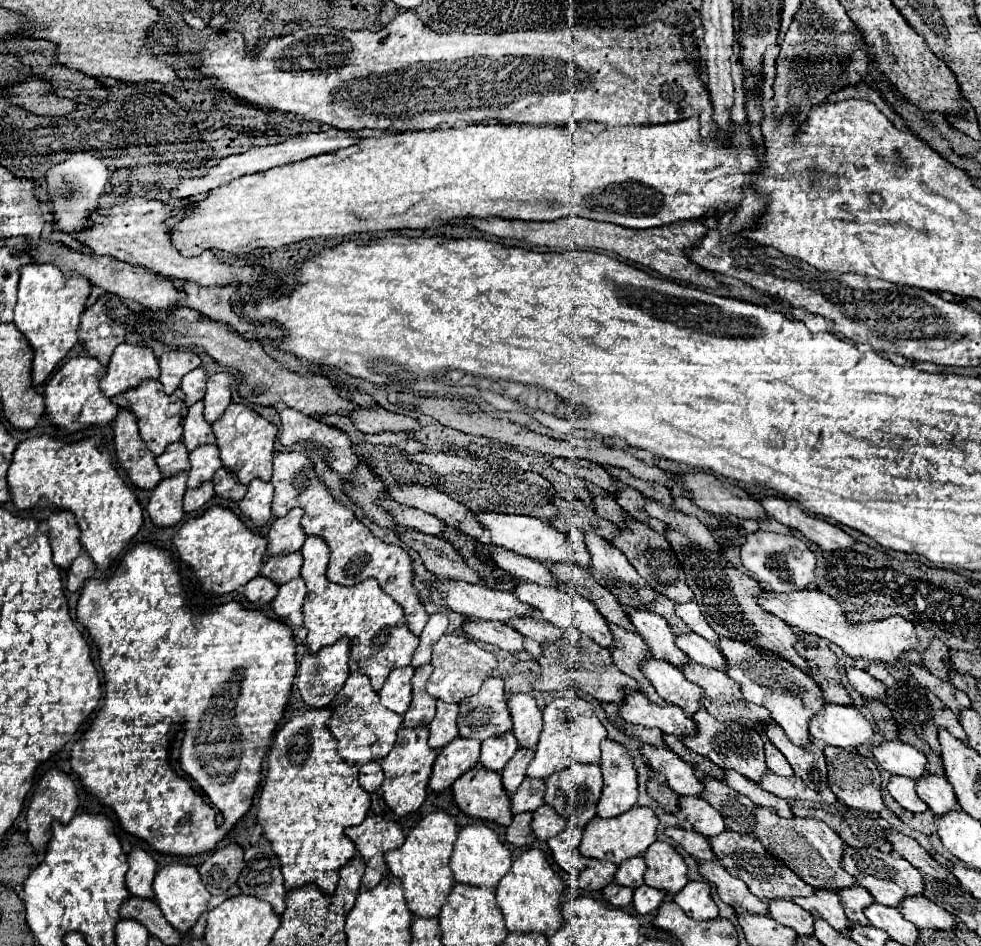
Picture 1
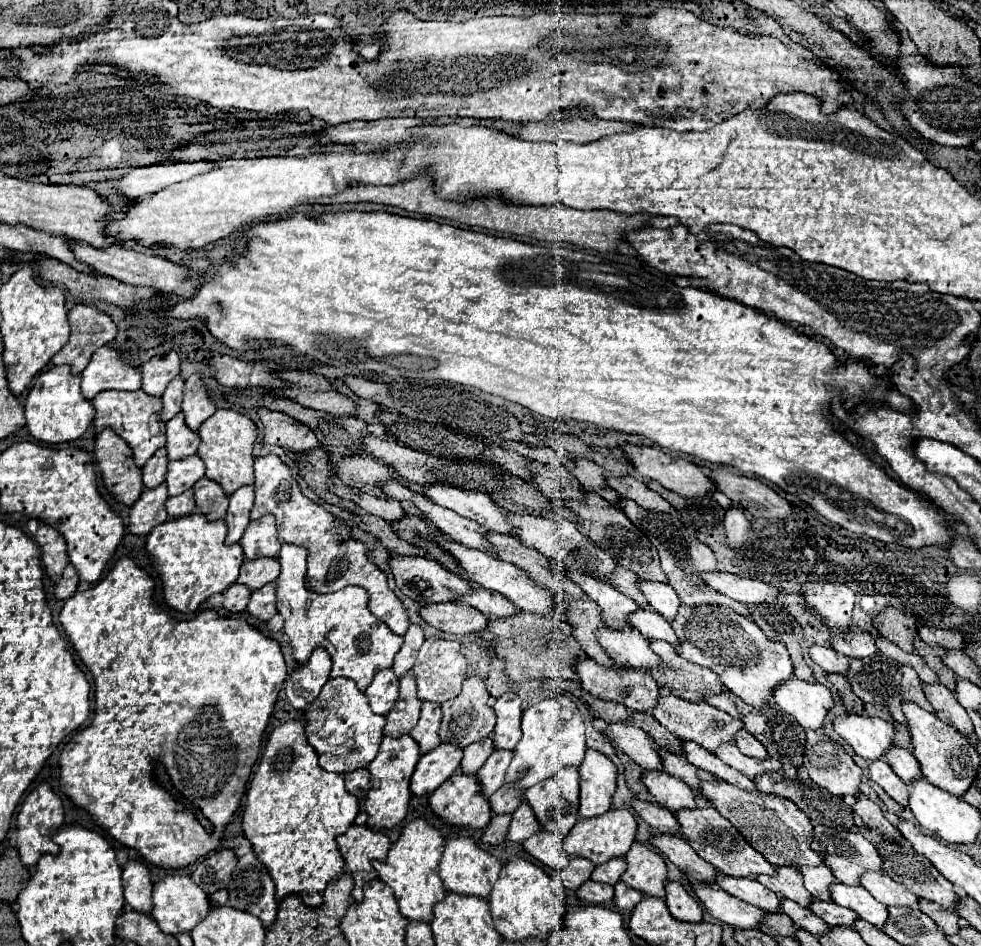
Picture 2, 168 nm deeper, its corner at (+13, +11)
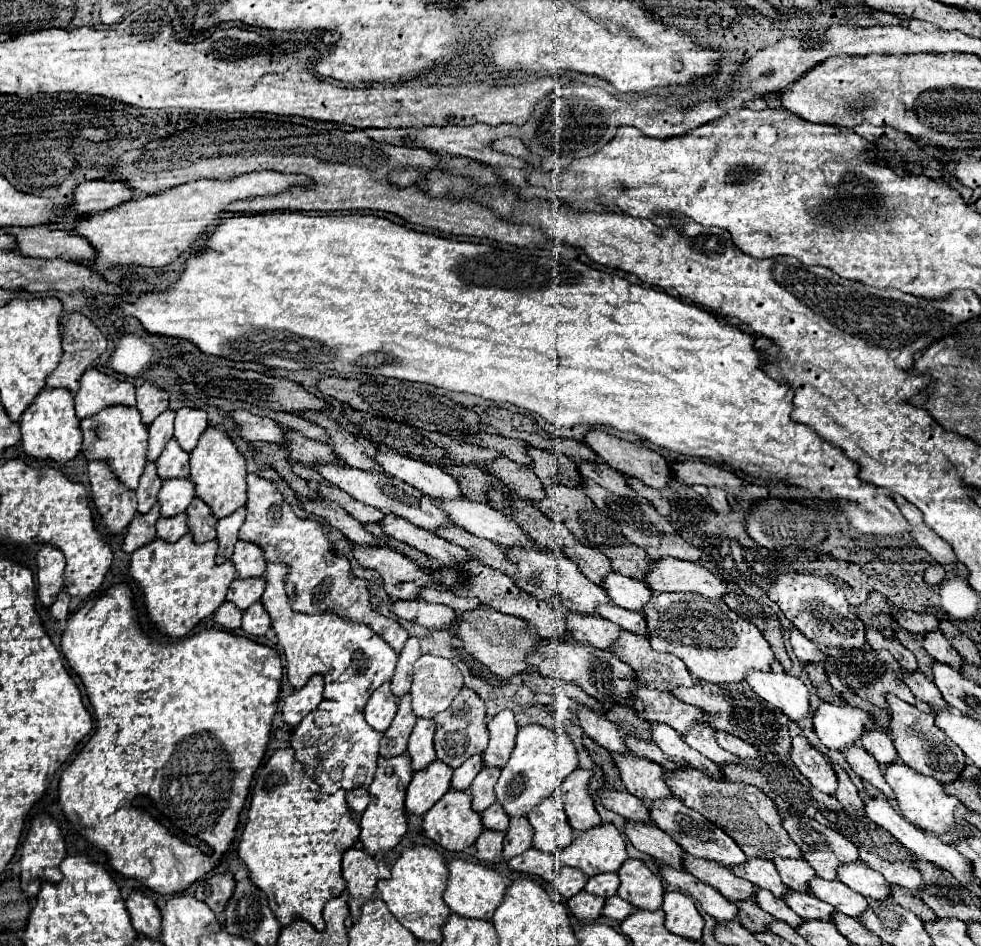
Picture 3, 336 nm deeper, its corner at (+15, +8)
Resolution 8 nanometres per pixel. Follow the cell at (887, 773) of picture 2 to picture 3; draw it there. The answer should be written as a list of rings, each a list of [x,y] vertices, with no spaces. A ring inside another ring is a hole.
[[[851,745],[849,749],[843,751],[843,755],[845,755],[845,759],[849,761],[849,765],[853,767],[853,771],[855,771],[863,781],[867,781],[867,783],[871,783],[873,787],[877,787],[887,799],[895,799],[893,789],[891,789],[889,783],[885,781],[885,775],[883,775],[881,765],[879,765],[865,749],[861,749],[859,745],[857,745],[857,747]]]

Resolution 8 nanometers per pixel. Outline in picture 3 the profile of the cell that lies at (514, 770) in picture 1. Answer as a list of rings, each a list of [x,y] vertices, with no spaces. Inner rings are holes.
[[[483,767],[479,771],[479,775],[473,779],[471,787],[469,787],[469,793],[473,795],[473,809],[477,813],[481,813],[487,805],[491,805],[495,801],[495,791],[493,791],[493,785],[499,777],[499,771],[497,767]]]

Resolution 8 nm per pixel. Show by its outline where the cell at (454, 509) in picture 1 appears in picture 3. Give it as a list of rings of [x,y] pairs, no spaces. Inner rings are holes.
[[[287,431],[285,447],[289,449],[289,455],[293,459],[293,471],[307,481],[319,481],[319,483],[327,485],[327,481],[323,481],[323,477],[317,475],[317,465],[327,465],[333,461],[337,465],[343,465],[343,461],[337,459],[337,453],[333,451],[333,447],[307,439],[301,433]]]

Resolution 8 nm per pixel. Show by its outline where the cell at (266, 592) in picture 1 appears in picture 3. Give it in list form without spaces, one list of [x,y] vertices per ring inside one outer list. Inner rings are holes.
[[[225,601],[217,611],[215,611],[215,621],[219,625],[223,625],[223,629],[231,631],[231,629],[237,629],[241,627],[241,617],[243,617],[243,611],[233,605],[231,601]]]

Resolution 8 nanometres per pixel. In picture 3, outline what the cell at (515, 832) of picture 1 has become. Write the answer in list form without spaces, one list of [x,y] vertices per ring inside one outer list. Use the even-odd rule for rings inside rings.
[[[485,829],[475,843],[475,857],[481,861],[499,863],[503,859],[503,853],[501,853],[503,839],[505,839],[505,831]]]

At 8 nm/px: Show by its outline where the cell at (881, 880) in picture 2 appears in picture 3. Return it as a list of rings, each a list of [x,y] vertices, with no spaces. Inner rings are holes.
[[[853,863],[853,865],[841,865],[839,869],[839,881],[849,885],[853,891],[861,893],[867,899],[885,901],[891,897],[891,885],[885,881],[885,877],[869,867],[861,867],[865,863]]]

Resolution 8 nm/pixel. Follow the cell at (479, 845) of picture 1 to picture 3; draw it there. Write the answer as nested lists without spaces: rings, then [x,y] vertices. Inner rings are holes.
[[[461,857],[451,859],[447,869],[449,869],[449,879],[447,879],[447,889],[443,893],[443,901],[449,905],[449,909],[457,915],[463,915],[463,917],[491,921],[493,911],[497,909],[497,905],[501,903],[501,897],[505,893],[505,883],[501,879],[501,875],[487,865],[471,863]]]

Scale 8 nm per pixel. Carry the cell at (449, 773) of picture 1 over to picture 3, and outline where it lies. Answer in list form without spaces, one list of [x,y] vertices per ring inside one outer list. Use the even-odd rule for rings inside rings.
[[[433,761],[421,771],[413,773],[413,779],[407,787],[405,807],[413,815],[427,813],[449,789],[453,769],[443,761]]]

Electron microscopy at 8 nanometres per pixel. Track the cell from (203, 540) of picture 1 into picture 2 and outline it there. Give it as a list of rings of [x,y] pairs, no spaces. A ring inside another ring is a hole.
[[[191,514],[177,520],[167,520],[155,526],[147,538],[147,552],[153,558],[155,570],[161,576],[163,598],[177,612],[195,612],[211,594],[227,590],[239,576],[243,550],[239,544],[225,546],[227,524],[207,522],[203,514]]]

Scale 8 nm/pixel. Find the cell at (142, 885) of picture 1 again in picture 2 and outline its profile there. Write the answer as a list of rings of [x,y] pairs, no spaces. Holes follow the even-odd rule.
[[[129,862],[123,870],[125,902],[131,910],[151,914],[151,876],[141,862]]]

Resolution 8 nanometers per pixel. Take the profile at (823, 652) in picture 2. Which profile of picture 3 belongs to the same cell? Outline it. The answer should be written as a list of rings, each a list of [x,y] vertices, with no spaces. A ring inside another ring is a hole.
[[[791,629],[789,635],[791,635],[793,653],[799,657],[801,663],[823,663],[825,661],[825,653],[815,643],[811,643],[805,635],[801,635],[797,629]]]

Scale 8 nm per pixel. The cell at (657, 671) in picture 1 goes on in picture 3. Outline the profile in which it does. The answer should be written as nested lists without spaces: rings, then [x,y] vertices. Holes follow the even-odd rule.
[[[567,613],[567,627],[575,641],[605,651],[619,641],[619,633],[621,633],[621,627],[613,625],[611,621],[605,621],[603,617],[589,617],[577,613]]]

